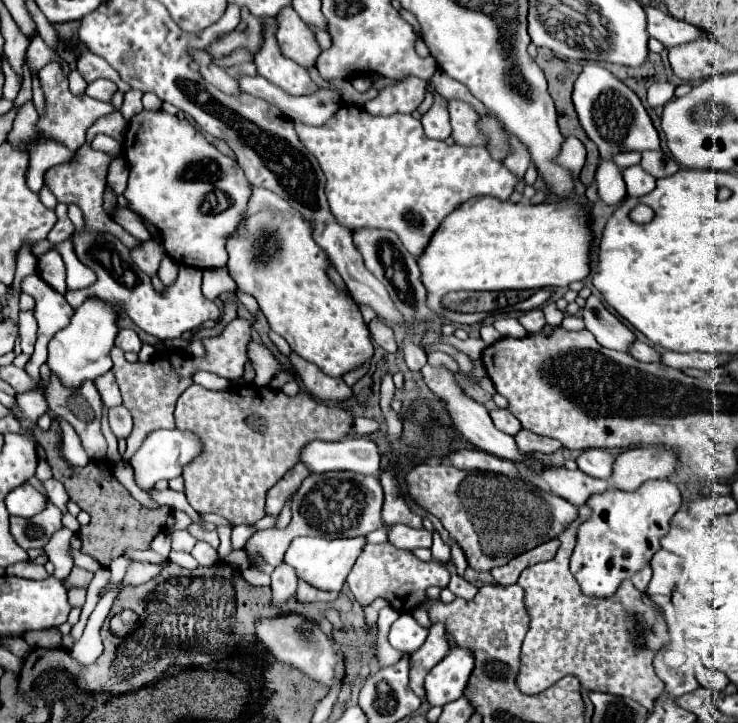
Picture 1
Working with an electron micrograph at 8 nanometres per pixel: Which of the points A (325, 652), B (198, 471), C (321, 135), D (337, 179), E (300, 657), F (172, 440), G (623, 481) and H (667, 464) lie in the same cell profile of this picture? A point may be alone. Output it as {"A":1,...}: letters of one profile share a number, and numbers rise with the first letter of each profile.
{"A":1,"B":2,"C":3,"D":3,"E":1,"F":4,"G":5,"H":5}

